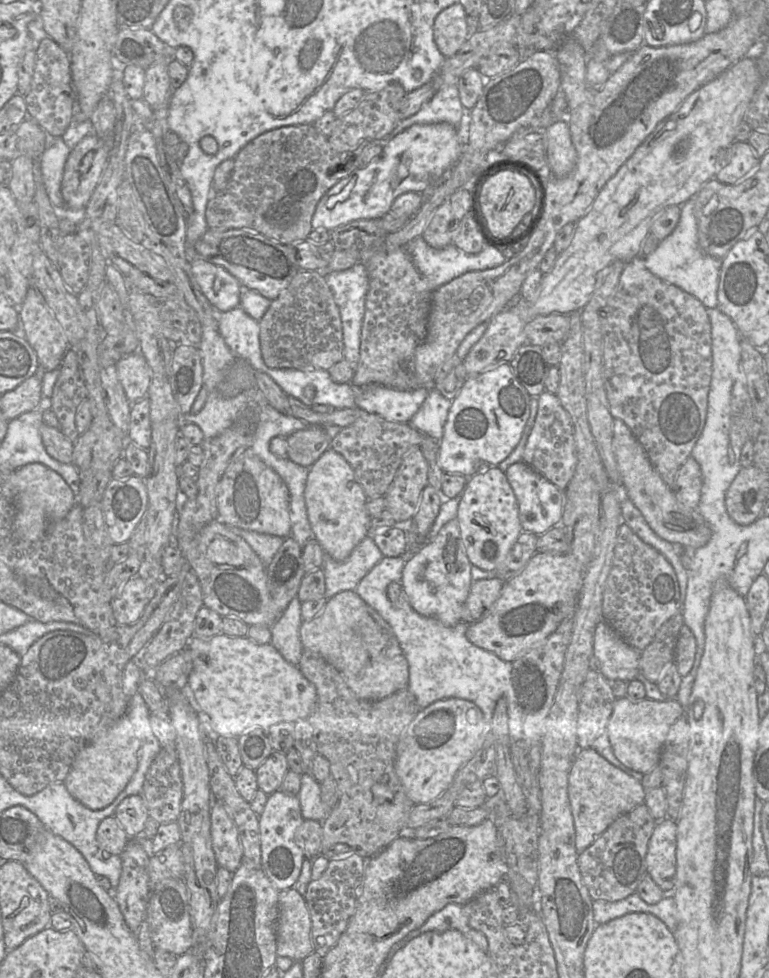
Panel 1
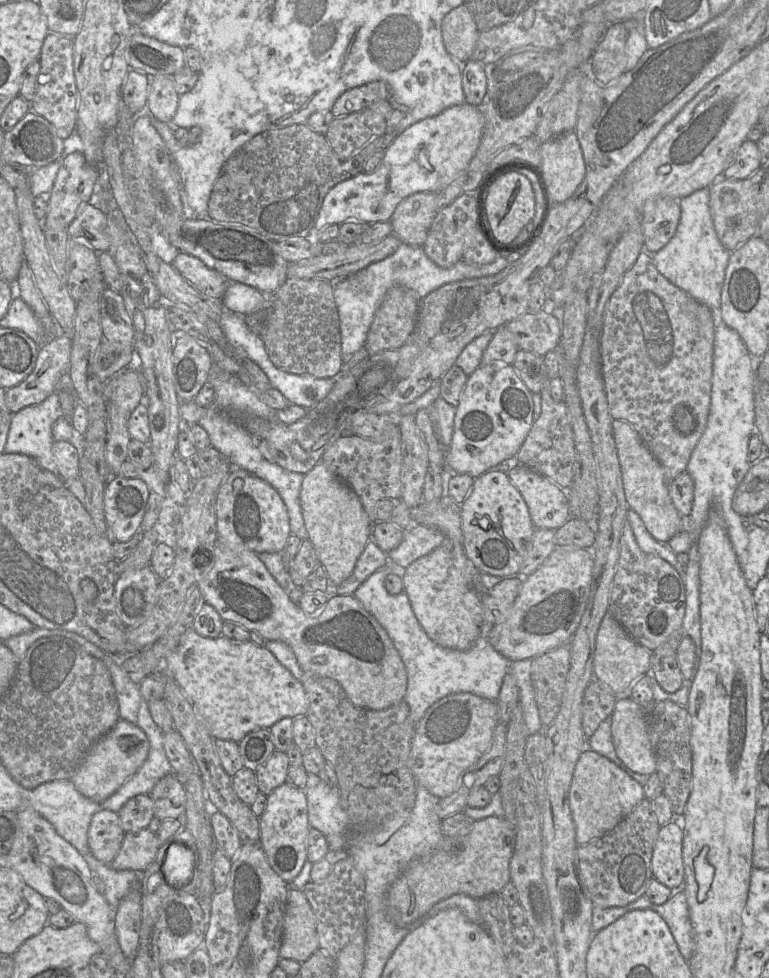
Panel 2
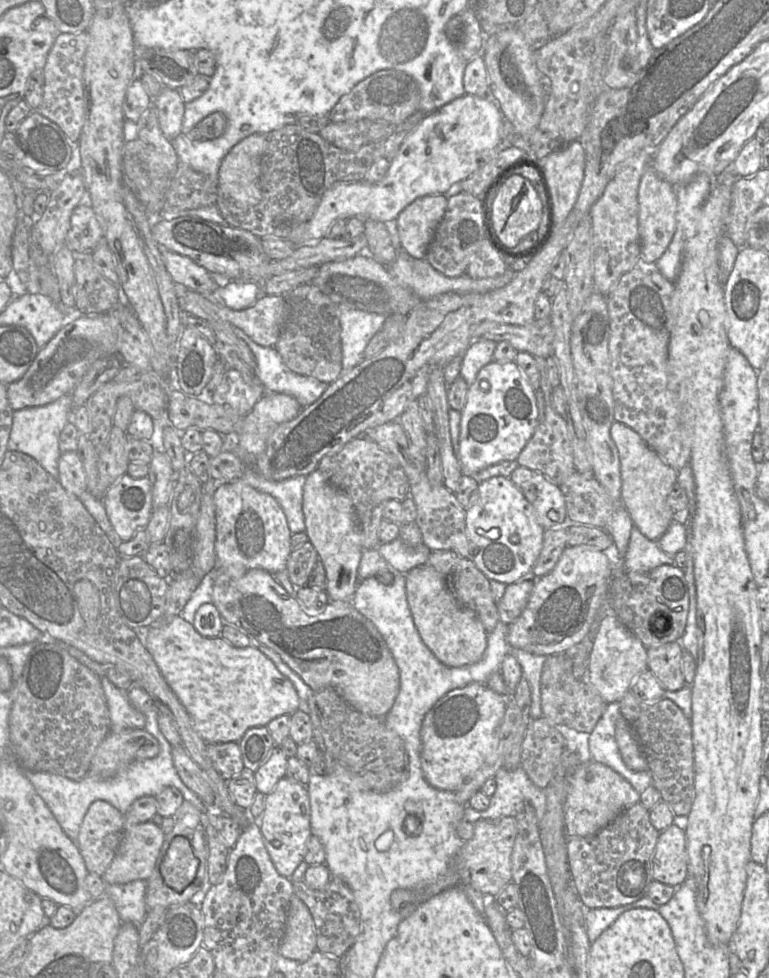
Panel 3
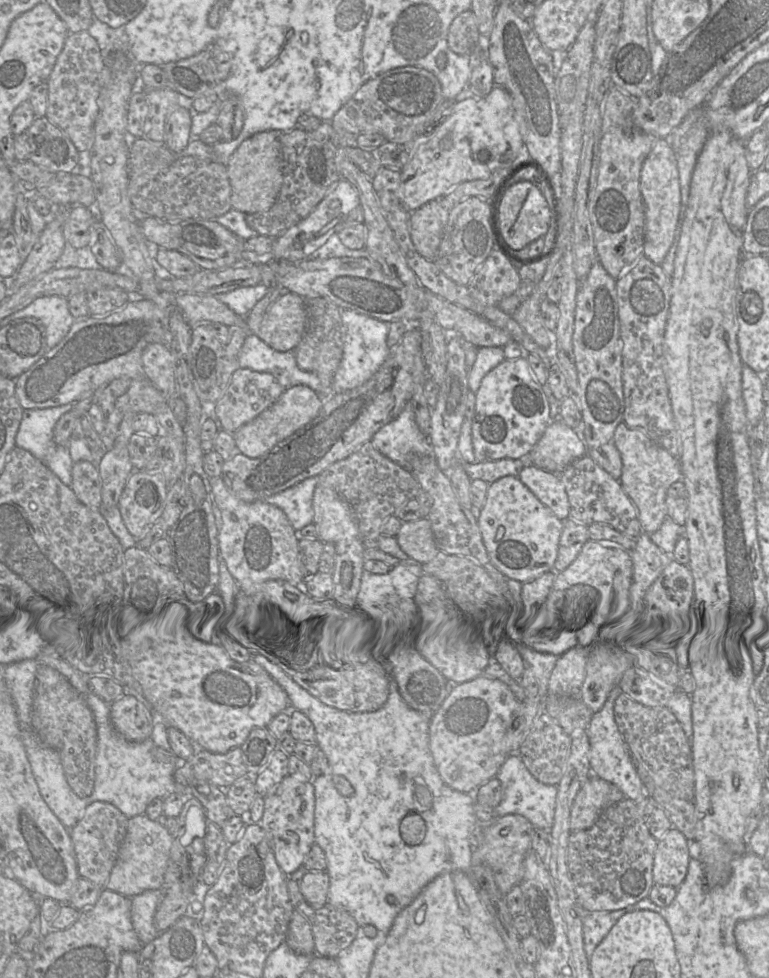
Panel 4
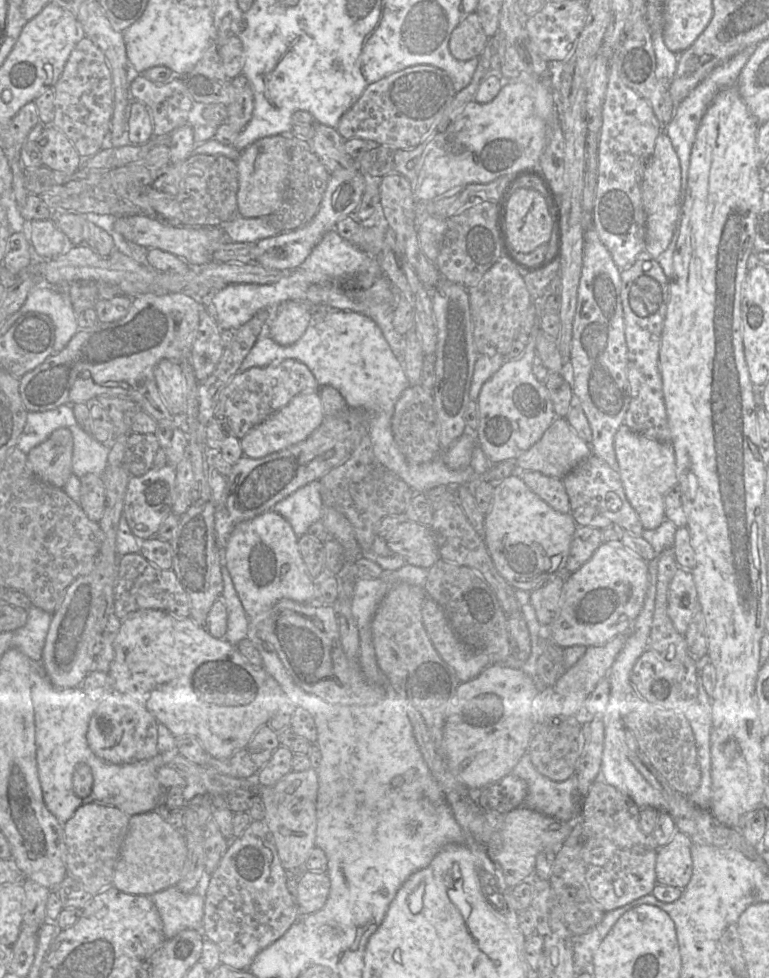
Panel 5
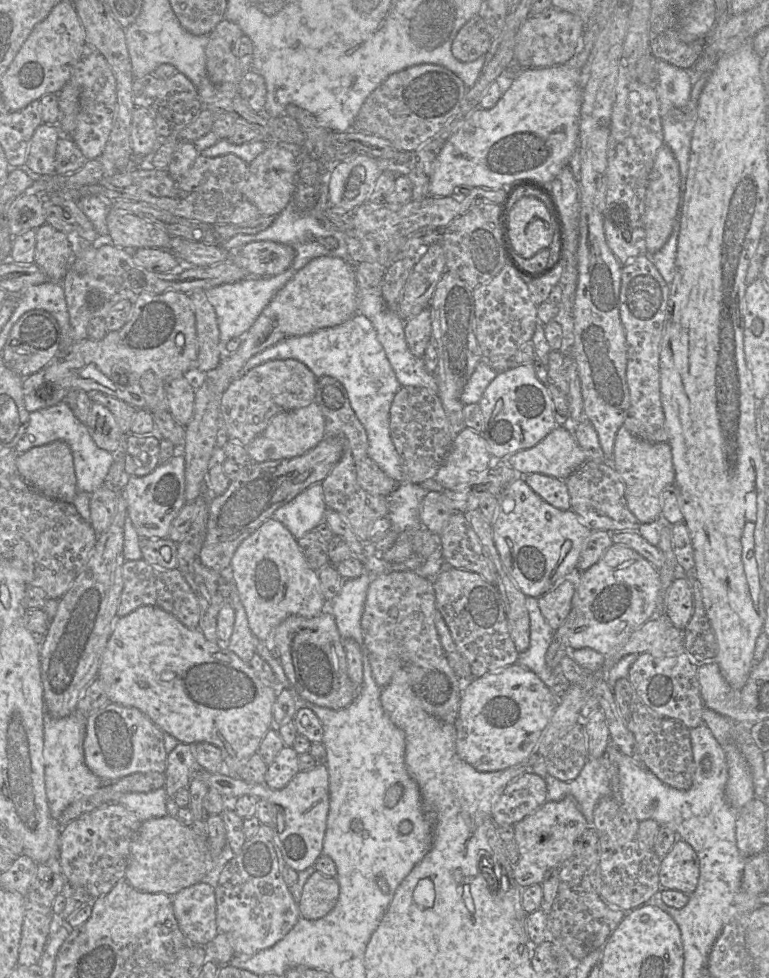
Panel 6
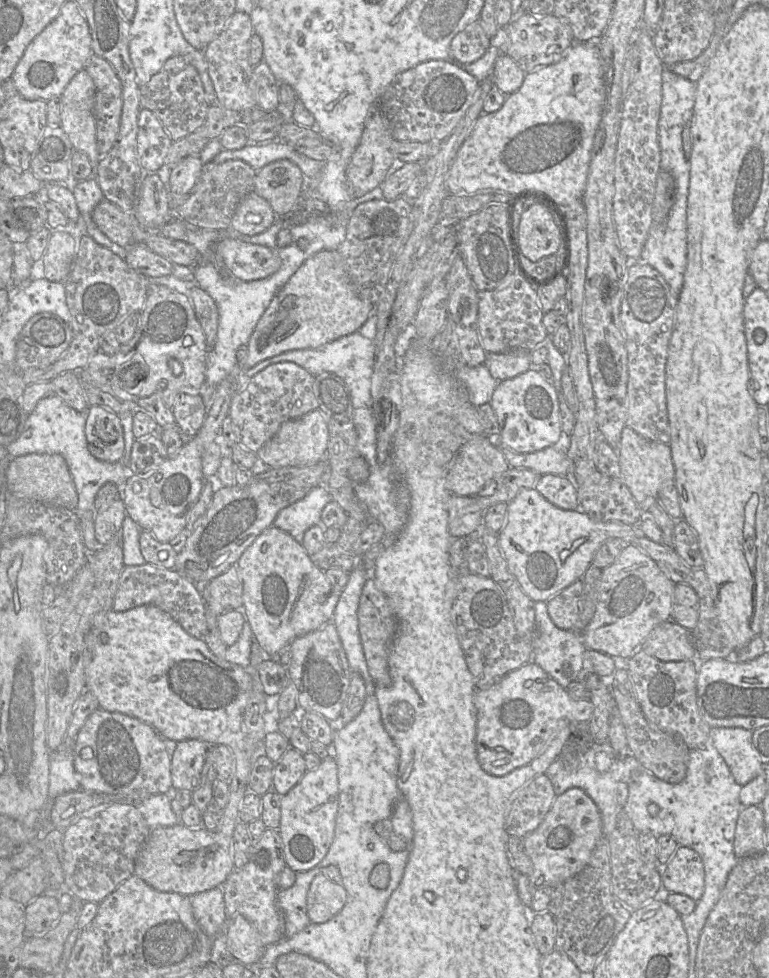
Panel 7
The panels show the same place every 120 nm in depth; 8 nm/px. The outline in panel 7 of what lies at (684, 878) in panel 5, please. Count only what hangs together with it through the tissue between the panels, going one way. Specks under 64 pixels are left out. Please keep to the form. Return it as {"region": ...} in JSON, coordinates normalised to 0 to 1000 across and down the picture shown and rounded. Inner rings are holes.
{"region":[[[883,864],[869,882],[860,887],[860,906],[906,922],[915,912],[915,885],[909,873]]]}

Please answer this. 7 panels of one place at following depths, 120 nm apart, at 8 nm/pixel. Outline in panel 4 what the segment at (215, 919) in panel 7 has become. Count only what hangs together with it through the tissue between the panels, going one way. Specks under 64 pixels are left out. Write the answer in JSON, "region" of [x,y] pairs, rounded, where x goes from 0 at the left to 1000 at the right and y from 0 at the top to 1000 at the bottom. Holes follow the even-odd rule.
{"region":[[[203,909],[190,910],[169,918],[172,946],[186,966],[196,963],[207,956],[200,946],[200,936],[212,916],[212,911]]]}

